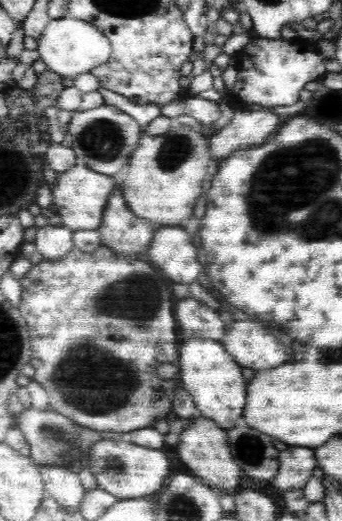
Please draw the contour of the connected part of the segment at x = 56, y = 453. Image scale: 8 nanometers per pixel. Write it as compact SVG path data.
M31 406L24 409L16 416L16 426L24 434L30 446L30 457L39 466L58 464L76 473L82 468L88 468L88 452L91 445L101 438L105 438L103 432L95 432L91 428L85 428L51 408L39 410Z

